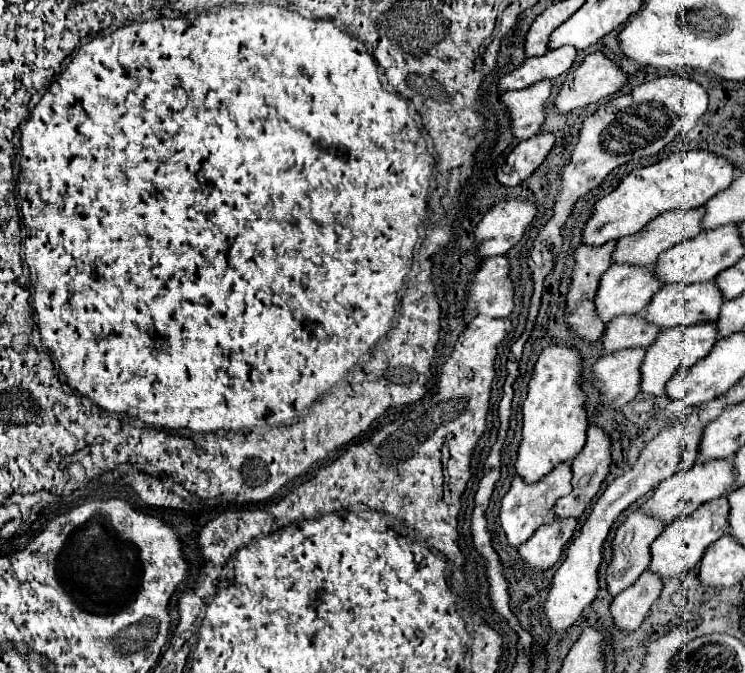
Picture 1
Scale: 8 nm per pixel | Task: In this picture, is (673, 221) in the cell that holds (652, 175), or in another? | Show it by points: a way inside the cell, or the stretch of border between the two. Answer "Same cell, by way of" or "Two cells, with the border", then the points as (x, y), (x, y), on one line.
Two cells, with the border (616, 241), (636, 234), (662, 213), (676, 209), (689, 211), (703, 207)

